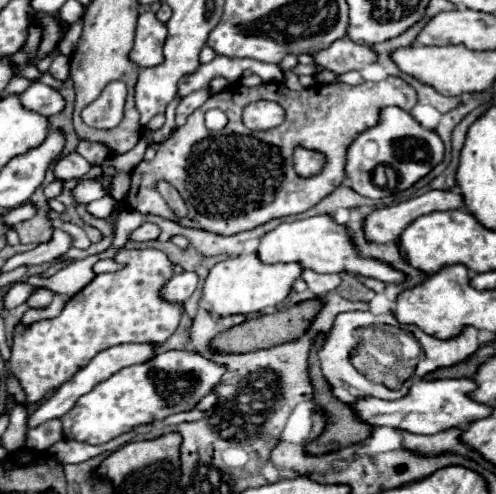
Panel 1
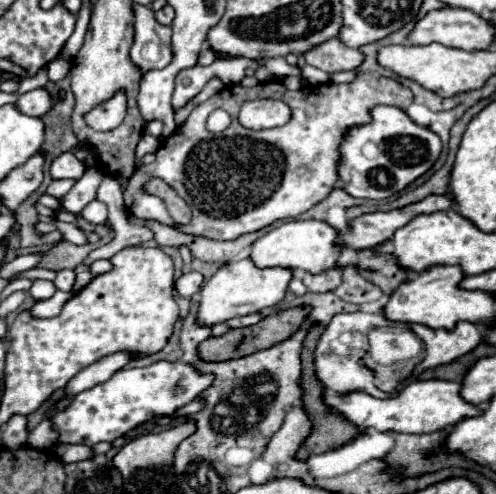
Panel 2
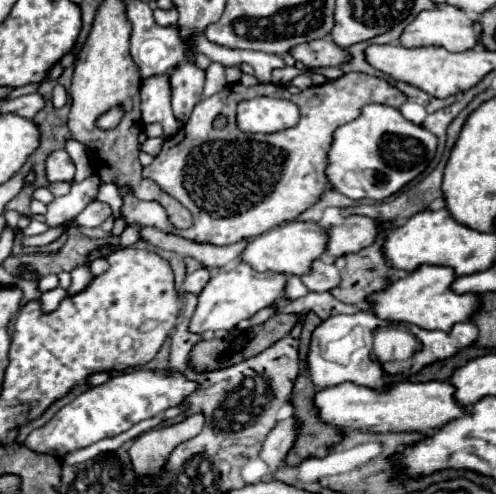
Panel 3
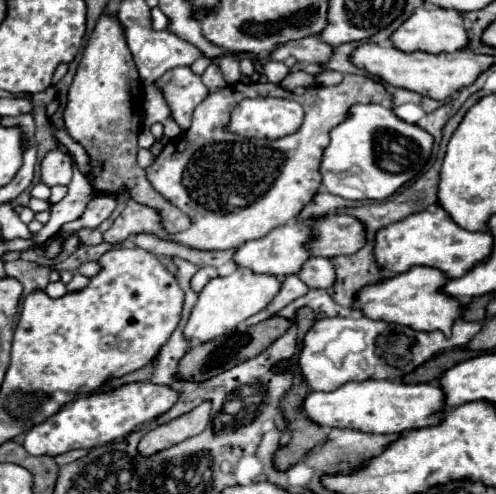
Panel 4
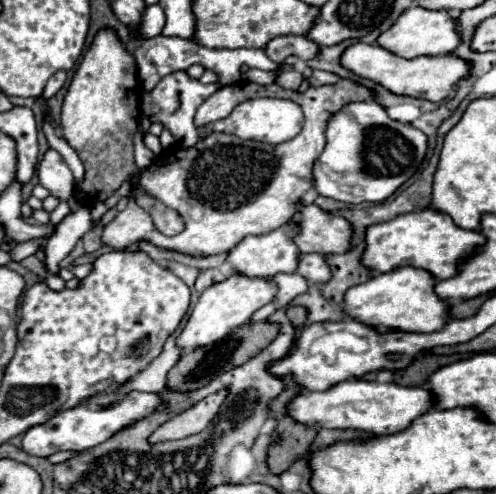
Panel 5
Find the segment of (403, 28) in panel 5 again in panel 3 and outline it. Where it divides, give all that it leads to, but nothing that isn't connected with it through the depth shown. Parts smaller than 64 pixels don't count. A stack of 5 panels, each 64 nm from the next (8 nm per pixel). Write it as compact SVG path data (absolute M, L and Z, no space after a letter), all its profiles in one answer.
M440 6L432 10L424 10L416 16L414 22L410 22L402 32L402 46L406 48L418 48L418 46L442 46L450 52L464 52L478 44L480 28L478 22L470 20L468 14L456 6Z

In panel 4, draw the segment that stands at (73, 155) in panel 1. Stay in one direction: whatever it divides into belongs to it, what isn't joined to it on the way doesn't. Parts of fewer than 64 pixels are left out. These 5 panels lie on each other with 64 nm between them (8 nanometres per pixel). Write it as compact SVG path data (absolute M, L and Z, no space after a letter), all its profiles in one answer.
M52 150L42 160L42 182L46 186L56 186L56 184L68 186L72 172L74 172L72 160L62 150Z

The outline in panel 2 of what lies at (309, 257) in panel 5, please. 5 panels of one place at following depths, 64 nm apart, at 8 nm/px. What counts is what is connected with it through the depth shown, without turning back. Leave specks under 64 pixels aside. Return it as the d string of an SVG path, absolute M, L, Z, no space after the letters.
M328 270L328 272L322 272L322 274L304 272L302 282L306 284L306 288L310 292L330 292L330 290L336 290L340 286L342 274L340 274L340 270Z

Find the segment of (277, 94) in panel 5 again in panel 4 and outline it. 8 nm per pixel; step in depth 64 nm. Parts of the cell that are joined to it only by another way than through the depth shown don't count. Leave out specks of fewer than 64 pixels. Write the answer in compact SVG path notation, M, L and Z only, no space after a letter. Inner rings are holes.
M346 74L344 80L336 86L310 86L306 88L304 96L296 96L272 82L228 84L226 88L206 96L196 106L192 126L178 138L172 138L154 158L152 166L146 168L146 178L150 184L166 200L188 214L192 226L186 232L168 234L162 228L162 220L156 208L144 206L130 198L114 224L104 232L104 240L116 244L130 234L152 232L164 240L176 240L198 250L226 250L260 238L272 228L294 220L302 208L312 202L322 184L320 160L324 148L328 146L330 130L350 116L350 108L354 104L368 102L392 104L392 100L392 94L384 88L382 82L360 74ZM256 96L296 100L304 108L302 126L294 134L278 140L244 138L230 132L228 124L234 106L244 98Z

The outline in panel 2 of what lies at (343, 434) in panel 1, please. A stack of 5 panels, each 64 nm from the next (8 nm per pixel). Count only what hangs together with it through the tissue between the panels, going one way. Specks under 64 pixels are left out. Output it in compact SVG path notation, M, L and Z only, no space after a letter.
M314 326L306 340L304 340L304 350L302 350L302 388L304 388L304 408L306 412L310 414L312 418L312 432L310 436L304 440L304 444L300 446L300 450L296 452L296 458L300 460L306 460L314 454L322 454L322 452L328 452L328 450L334 450L334 448L340 448L352 440L356 440L358 436L362 436L362 432L352 424L348 422L344 416L336 414L326 402L324 402L324 386L320 384L320 380L316 378L316 366L314 366L314 348L316 348L316 342L318 338L322 336L324 328L322 326Z

